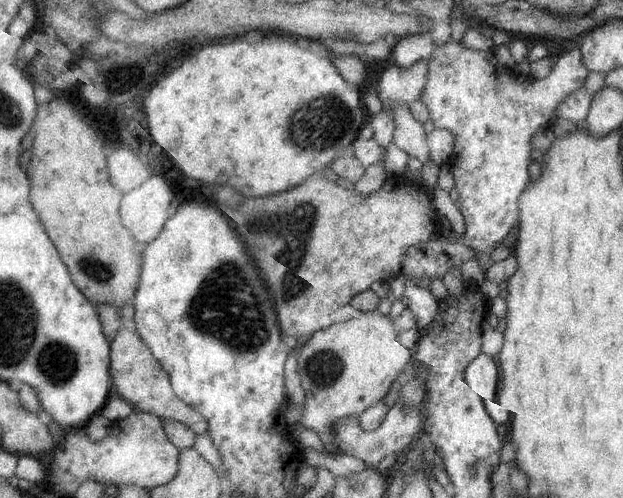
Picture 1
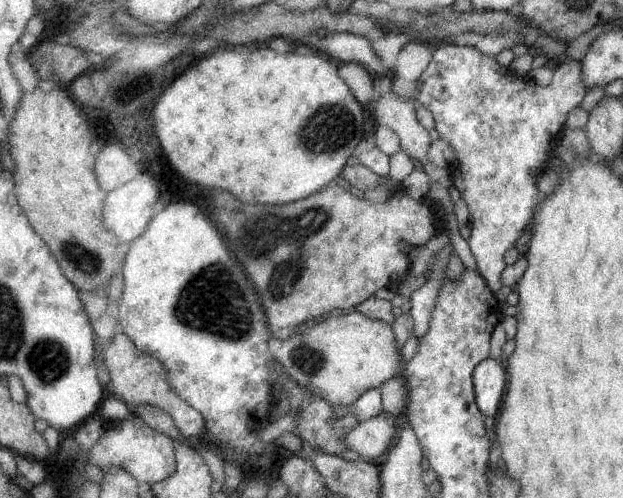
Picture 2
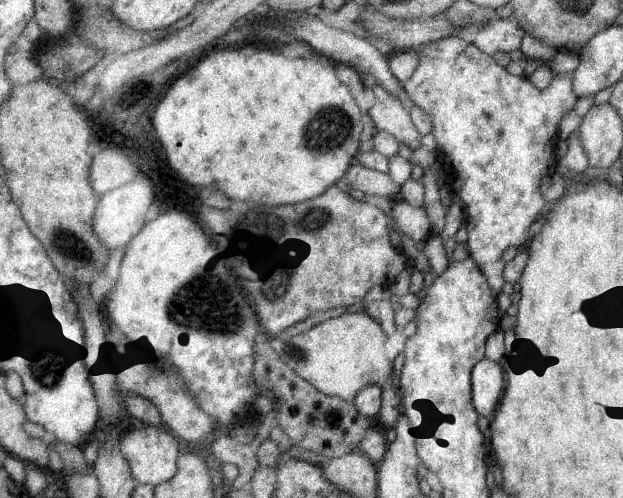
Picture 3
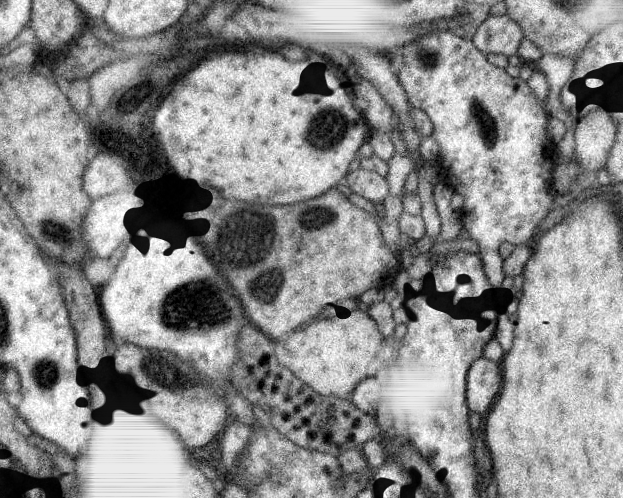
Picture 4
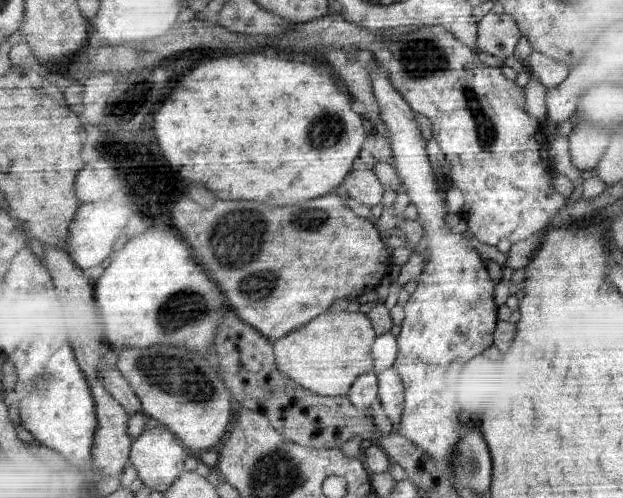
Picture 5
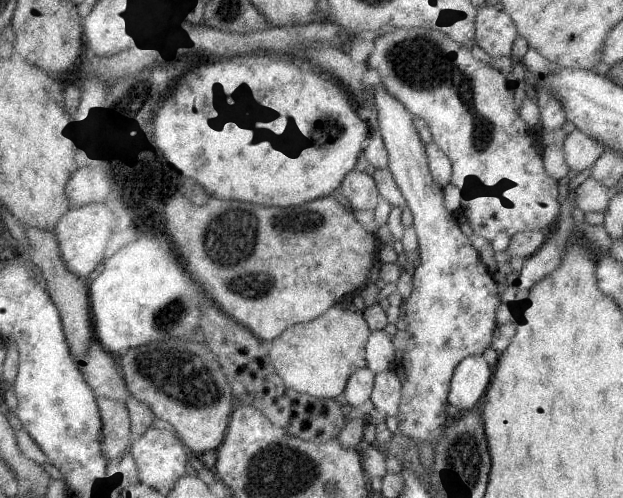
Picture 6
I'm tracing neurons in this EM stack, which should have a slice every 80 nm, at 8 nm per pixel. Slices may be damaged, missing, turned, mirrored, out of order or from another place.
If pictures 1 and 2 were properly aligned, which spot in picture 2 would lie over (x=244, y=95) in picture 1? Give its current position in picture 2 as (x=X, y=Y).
(x=252, y=101)

